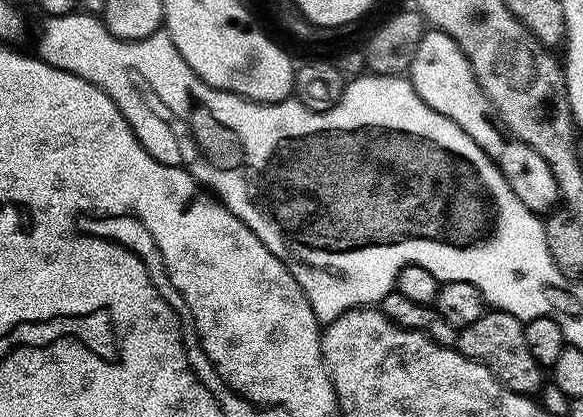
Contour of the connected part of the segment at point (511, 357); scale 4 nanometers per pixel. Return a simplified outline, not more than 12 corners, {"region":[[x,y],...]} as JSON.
{"region":[[489,309],[455,349],[502,385],[535,395],[545,371],[524,322]]}

